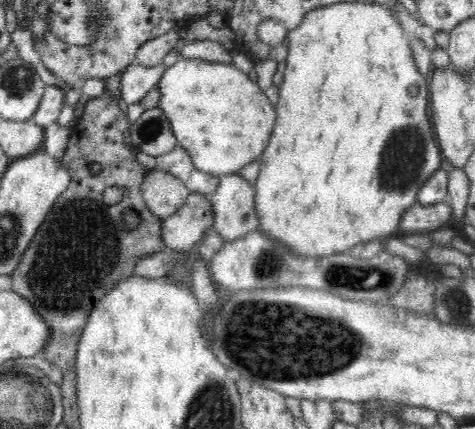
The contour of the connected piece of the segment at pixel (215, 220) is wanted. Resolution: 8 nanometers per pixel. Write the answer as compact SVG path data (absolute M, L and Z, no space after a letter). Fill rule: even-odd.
M236 173L222 175L218 187L208 196L212 229L222 241L237 240L258 229L259 219L253 208L253 186L254 182L245 182Z

